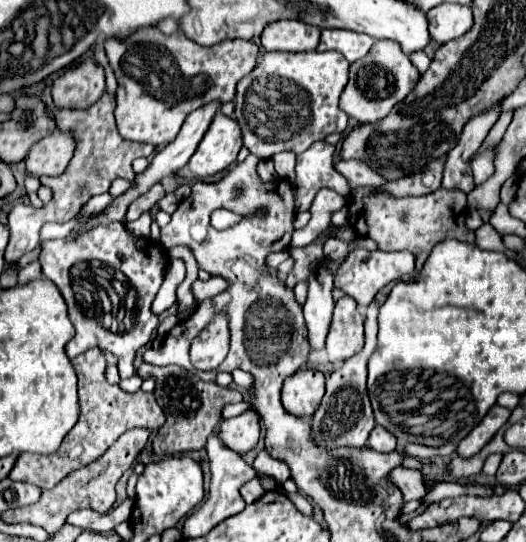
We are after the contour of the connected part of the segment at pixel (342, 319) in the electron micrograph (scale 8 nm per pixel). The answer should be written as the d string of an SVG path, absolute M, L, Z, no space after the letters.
M344 295L336 301L330 333L326 337L326 351L330 363L338 365L362 349L364 343L364 317L360 315L354 299Z

